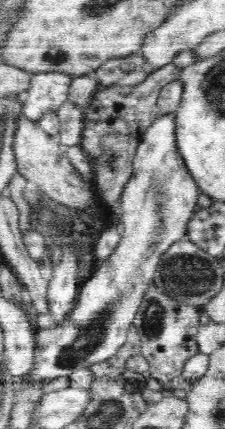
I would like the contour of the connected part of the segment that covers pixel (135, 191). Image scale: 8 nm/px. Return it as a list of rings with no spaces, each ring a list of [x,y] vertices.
[[[173,112],[169,115],[160,114],[148,127],[143,134],[143,138],[140,140],[138,144],[135,158],[133,160],[133,174],[131,178],[127,180],[127,184],[125,184],[125,188],[123,188],[123,194],[121,194],[120,210],[122,215],[119,220],[119,224],[122,227],[122,236],[117,248],[113,251],[113,254],[97,266],[95,271],[92,273],[92,276],[82,283],[82,286],[79,288],[80,293],[76,298],[75,307],[73,307],[73,311],[69,314],[69,317],[61,324],[57,326],[53,326],[47,328],[46,331],[39,329],[34,336],[35,338],[35,352],[34,352],[34,363],[33,370],[29,371],[29,374],[25,374],[25,376],[18,378],[18,385],[23,386],[25,383],[37,383],[39,386],[43,386],[47,380],[53,380],[56,378],[69,377],[73,375],[73,372],[82,369],[89,369],[92,365],[95,365],[98,362],[106,361],[108,358],[115,357],[115,354],[118,354],[119,350],[125,345],[127,340],[129,328],[134,324],[136,315],[138,314],[139,307],[141,307],[143,298],[150,287],[154,286],[153,280],[159,266],[159,263],[162,260],[162,254],[181,238],[186,236],[187,225],[190,221],[191,215],[199,208],[197,205],[197,198],[201,196],[201,192],[199,192],[199,185],[195,183],[195,179],[191,177],[191,173],[189,173],[189,169],[187,169],[187,165],[185,165],[185,161],[183,161],[183,157],[181,157],[181,153],[179,153],[179,149],[177,149],[177,141],[175,141],[175,114]]]

